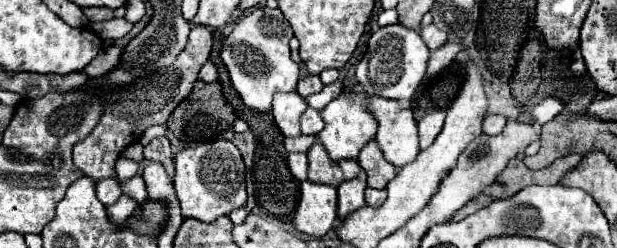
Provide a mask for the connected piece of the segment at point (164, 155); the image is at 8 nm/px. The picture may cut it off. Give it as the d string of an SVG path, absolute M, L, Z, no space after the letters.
M161 136L161 138L151 140L151 142L143 148L143 154L145 154L145 158L149 158L149 160L161 160L161 164L163 164L163 168L167 170L169 178L173 178L173 174L175 174L175 162L173 162L173 154L171 154L171 148L169 148L167 136Z

